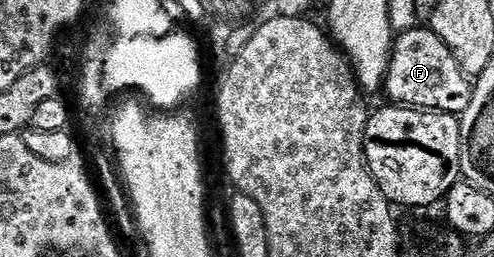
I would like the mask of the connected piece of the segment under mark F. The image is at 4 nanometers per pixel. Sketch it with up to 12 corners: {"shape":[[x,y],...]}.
{"shape":[[418,25],[394,38],[392,104],[461,115],[473,88],[450,47]]}

